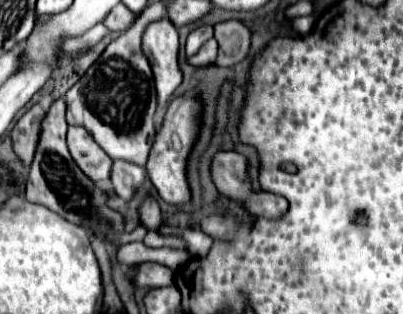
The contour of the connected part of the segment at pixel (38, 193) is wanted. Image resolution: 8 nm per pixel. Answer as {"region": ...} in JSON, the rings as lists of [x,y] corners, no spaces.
{"region":[[[60,98],[56,100],[50,110],[46,112],[44,124],[42,124],[42,136],[36,148],[36,156],[34,162],[30,166],[30,174],[28,174],[28,186],[26,186],[26,198],[34,204],[42,204],[46,208],[50,208],[52,212],[60,214],[62,218],[66,218],[68,222],[86,228],[90,234],[94,236],[102,236],[102,238],[110,238],[110,242],[120,248],[122,244],[130,242],[130,236],[124,228],[124,216],[116,210],[112,210],[106,202],[108,202],[108,192],[100,190],[72,160],[70,152],[68,152],[68,144],[66,144],[66,102]]]}

